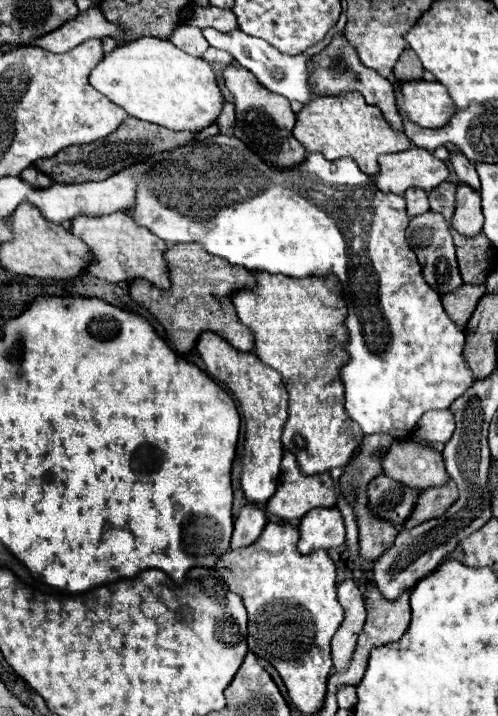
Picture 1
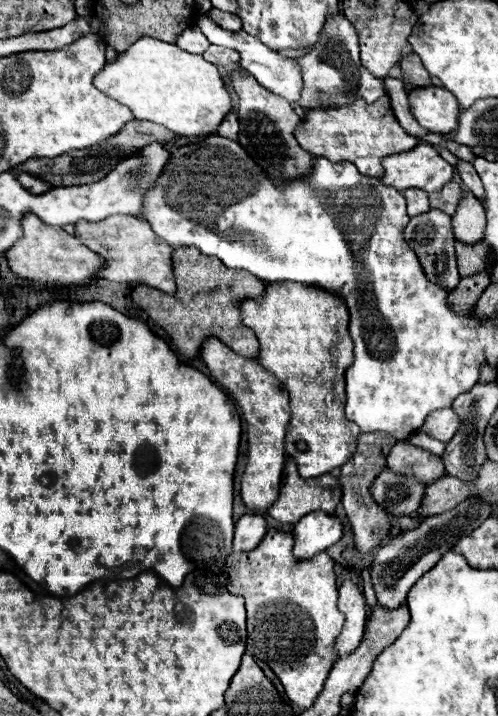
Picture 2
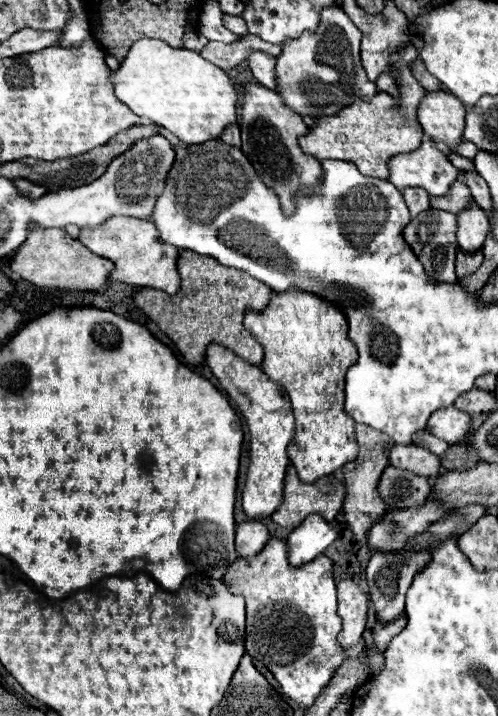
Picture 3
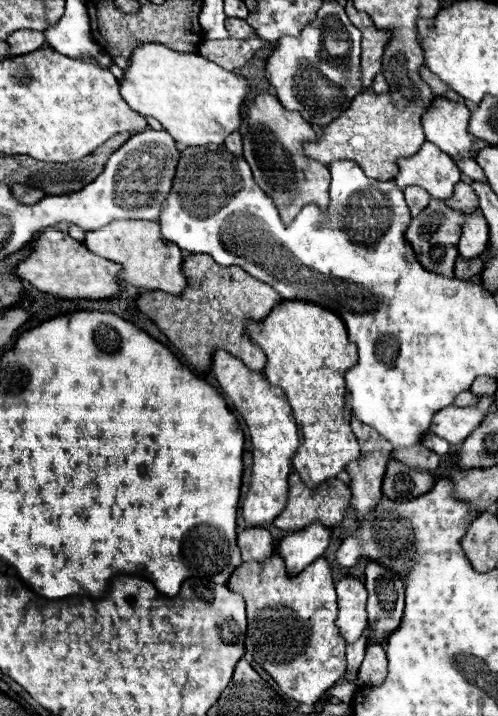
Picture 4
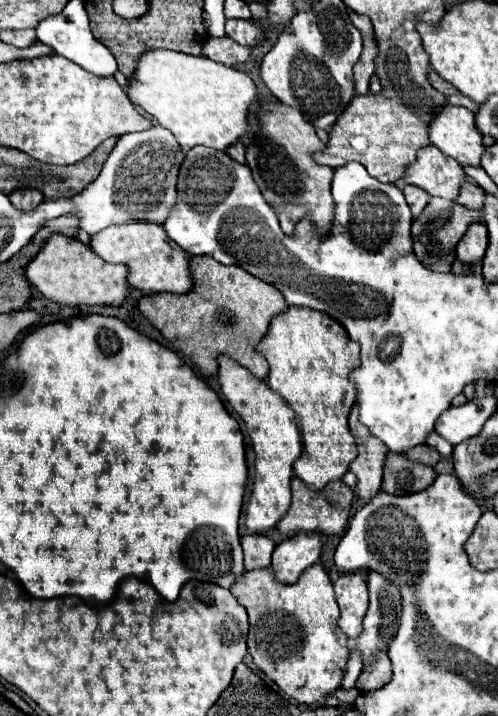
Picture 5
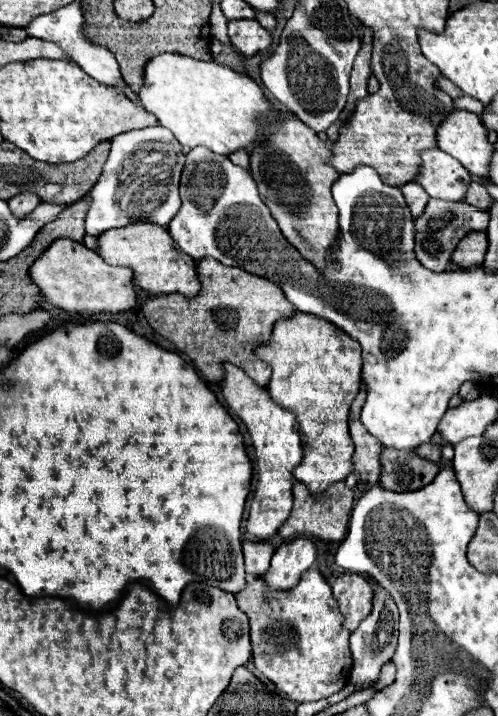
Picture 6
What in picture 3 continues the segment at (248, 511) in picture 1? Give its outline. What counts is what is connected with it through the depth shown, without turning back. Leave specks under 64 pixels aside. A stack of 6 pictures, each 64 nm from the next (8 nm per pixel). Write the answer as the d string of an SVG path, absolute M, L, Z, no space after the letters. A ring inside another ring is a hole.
M244 522L236 528L236 552L242 558L260 554L268 540L270 532L262 522Z

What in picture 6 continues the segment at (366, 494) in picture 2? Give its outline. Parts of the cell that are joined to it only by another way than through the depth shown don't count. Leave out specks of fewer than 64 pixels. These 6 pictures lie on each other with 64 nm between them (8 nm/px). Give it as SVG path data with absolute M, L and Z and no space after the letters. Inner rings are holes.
M362 382L360 392L358 392L356 400L352 402L352 410L350 410L350 436L356 446L354 472L366 486L374 486L374 484L378 484L378 478L380 478L378 456L382 452L382 444L372 434L368 434L368 430L360 422L360 410L364 406L364 400L366 400L366 386Z

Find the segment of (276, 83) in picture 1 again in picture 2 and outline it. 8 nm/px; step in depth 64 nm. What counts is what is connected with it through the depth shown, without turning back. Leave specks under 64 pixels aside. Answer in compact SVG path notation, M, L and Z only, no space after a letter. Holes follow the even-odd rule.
M204 16L198 22L198 28L204 32L204 36L210 40L210 44L218 44L218 46L226 46L226 48L238 50L240 52L240 64L242 64L242 68L246 72L250 72L264 88L268 88L270 92L274 92L278 96L284 96L290 102L294 102L300 96L300 70L298 70L298 66L294 64L292 58L276 54L266 44L262 44L258 38L254 38L254 36L250 36L246 32L228 32L228 30L222 30L208 16Z

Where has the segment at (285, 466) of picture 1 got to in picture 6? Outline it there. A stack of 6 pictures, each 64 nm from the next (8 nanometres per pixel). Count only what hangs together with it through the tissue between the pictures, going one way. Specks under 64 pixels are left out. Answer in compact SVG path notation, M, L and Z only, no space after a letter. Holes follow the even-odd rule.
M296 482L294 484L294 508L292 508L288 522L284 522L284 526L280 528L280 536L284 540L310 536L310 538L324 540L324 542L342 542L348 530L352 506L354 506L354 490L348 488L344 482L332 484L332 488L324 490L322 494L310 494L304 484Z

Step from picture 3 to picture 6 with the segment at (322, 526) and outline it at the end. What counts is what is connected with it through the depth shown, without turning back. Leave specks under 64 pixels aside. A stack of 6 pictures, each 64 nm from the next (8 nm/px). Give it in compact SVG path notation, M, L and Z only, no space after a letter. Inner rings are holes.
M296 538L282 544L274 556L270 570L262 576L264 584L272 590L290 590L298 584L302 572L306 572L316 560L316 546L310 538Z

